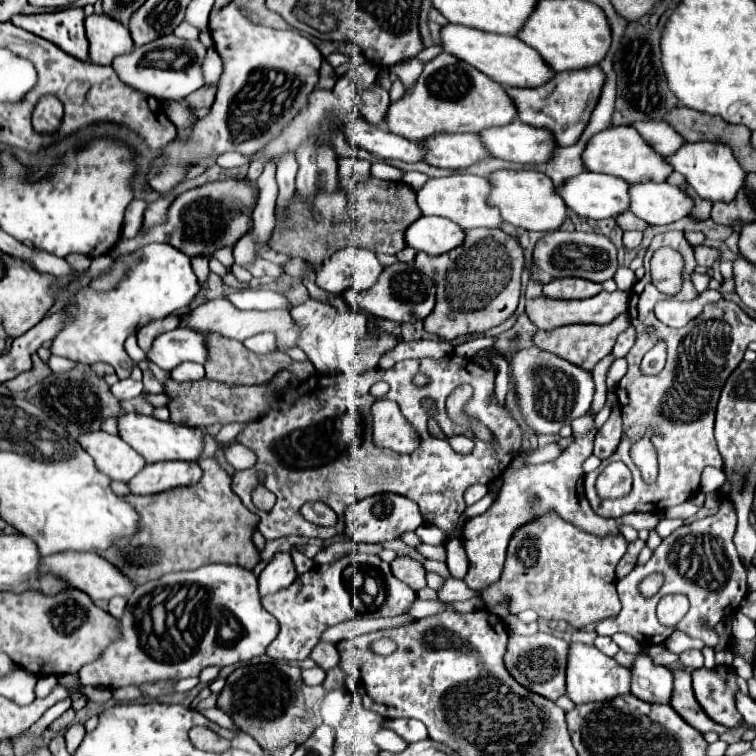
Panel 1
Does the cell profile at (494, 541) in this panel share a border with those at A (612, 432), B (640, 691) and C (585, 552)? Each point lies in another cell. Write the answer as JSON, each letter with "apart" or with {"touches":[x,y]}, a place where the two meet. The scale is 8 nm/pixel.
{"A":{"touches":[594,437]},"B":"apart","C":{"touches":[524,523]}}

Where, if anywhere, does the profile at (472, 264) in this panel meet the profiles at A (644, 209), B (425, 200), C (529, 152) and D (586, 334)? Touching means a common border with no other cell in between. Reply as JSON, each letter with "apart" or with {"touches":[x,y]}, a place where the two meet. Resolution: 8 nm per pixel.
{"A":"apart","B":{"touches":[482,227]},"C":"apart","D":"apart"}

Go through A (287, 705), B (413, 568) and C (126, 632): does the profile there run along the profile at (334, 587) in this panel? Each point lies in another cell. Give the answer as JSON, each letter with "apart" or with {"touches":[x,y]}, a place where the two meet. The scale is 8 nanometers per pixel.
{"A":{"touches":[284,661]},"B":{"touches":[399,579]},"C":{"touches":[271,615]}}

